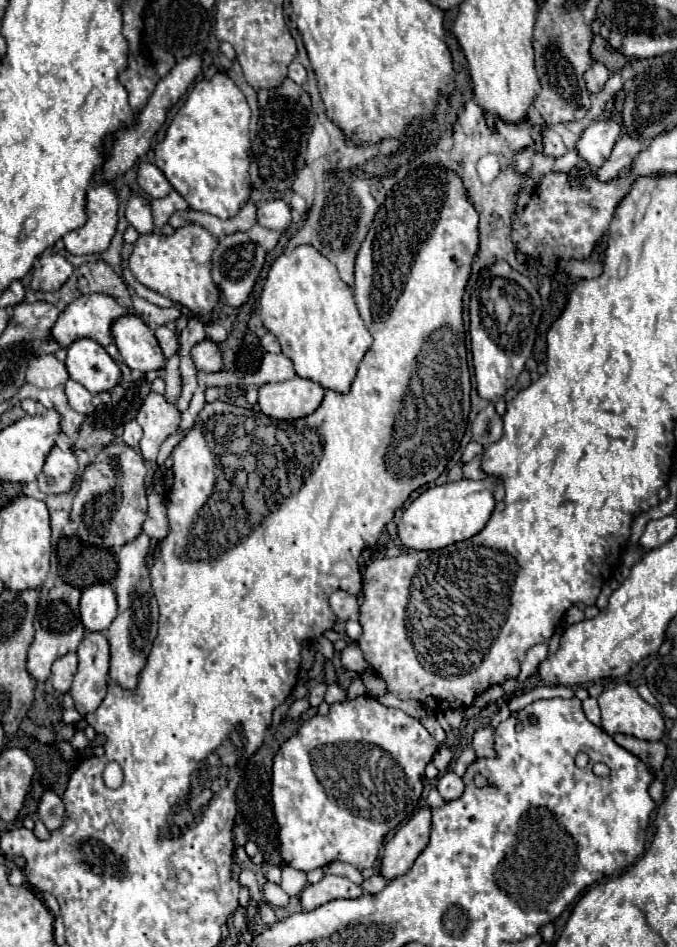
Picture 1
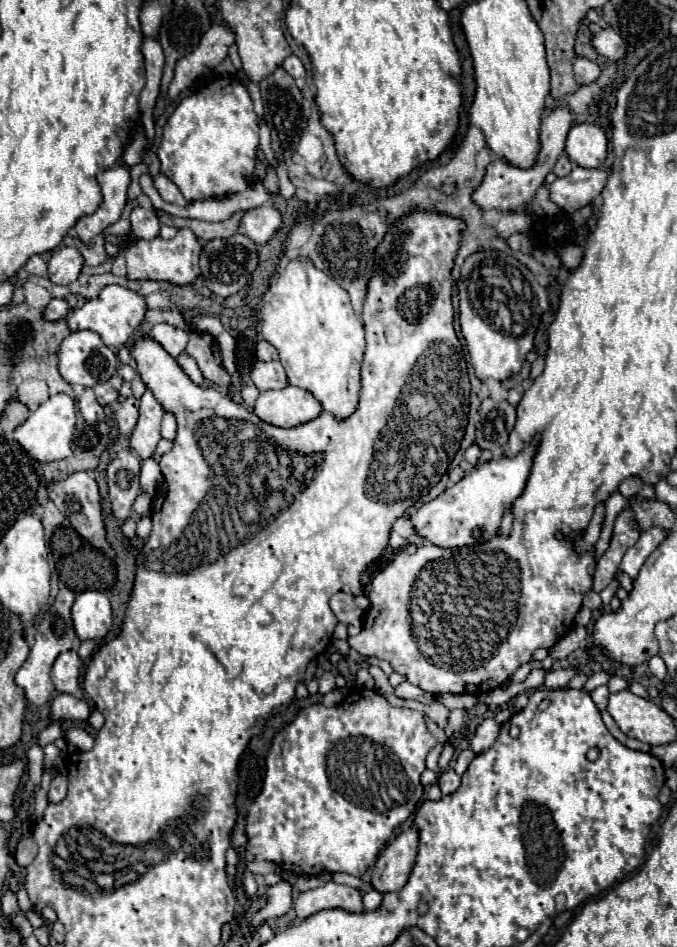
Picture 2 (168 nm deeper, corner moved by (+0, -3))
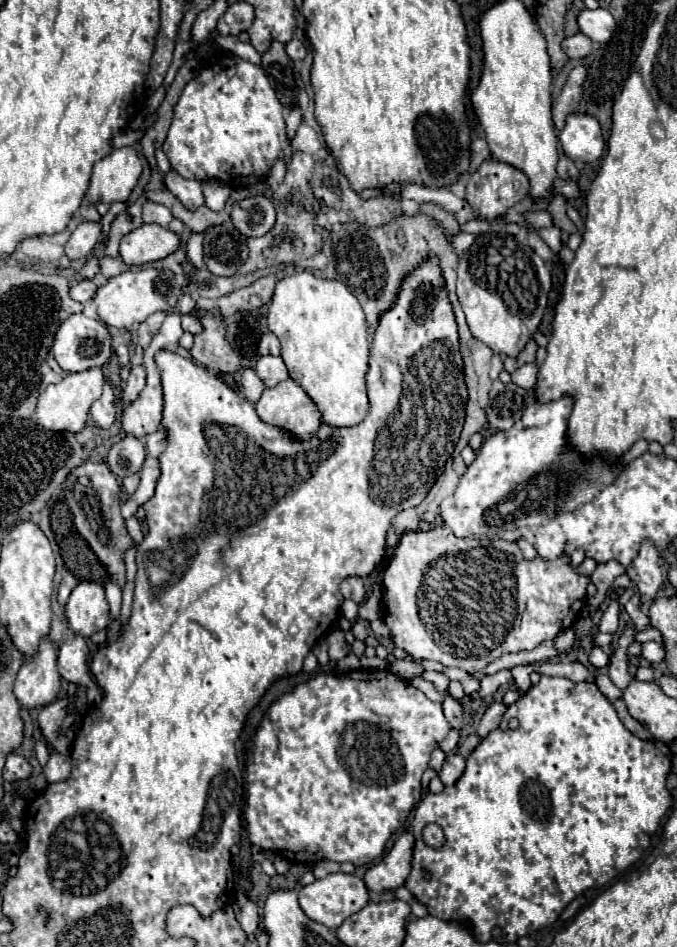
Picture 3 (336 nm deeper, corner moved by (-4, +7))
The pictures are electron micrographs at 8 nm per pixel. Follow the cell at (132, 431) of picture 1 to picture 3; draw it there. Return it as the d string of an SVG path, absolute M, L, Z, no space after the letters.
M139 364L139 366L131 368L129 380L127 380L127 386L125 386L125 392L123 392L123 402L125 404L133 402L139 396L139 392L143 390L143 386L145 386L145 366Z

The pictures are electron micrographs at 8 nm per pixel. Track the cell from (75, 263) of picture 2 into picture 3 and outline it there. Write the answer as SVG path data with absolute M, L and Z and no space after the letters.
M85 220L75 228L69 242L65 244L65 254L75 260L85 258L89 252L93 252L99 238L101 238L101 224Z

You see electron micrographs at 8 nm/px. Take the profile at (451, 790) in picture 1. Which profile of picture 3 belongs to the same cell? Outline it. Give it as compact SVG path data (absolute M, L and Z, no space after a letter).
M451 752L445 758L445 764L439 772L439 778L445 786L453 786L453 784L457 784L457 780L461 778L463 772L465 772L465 758L457 752Z

